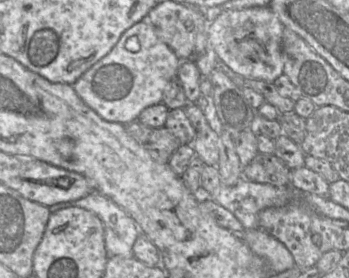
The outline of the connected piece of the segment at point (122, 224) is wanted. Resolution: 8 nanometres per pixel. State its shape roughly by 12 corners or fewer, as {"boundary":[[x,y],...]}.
{"boundary":[[92,191],[57,203],[89,210],[105,229],[108,259],[134,257],[141,234],[134,219],[111,199]]}

